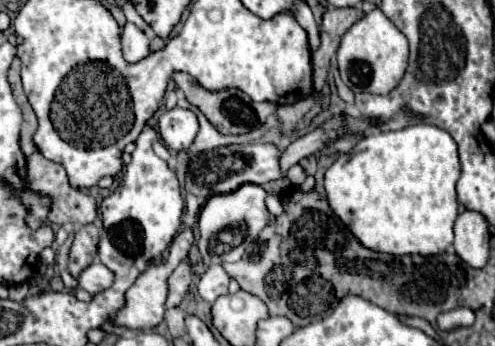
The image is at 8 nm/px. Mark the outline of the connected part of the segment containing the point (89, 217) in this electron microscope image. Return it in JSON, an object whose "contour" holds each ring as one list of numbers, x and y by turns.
{"contour":[[34,152,26,158,26,172,28,172,28,186,32,190,48,194,52,198,52,210,50,210,50,216,48,216,50,224,56,224,56,226,62,226,66,222,92,224,96,220,96,200,90,194,84,194,82,190,72,188,68,184,66,170,60,164,46,160,40,152]]}

